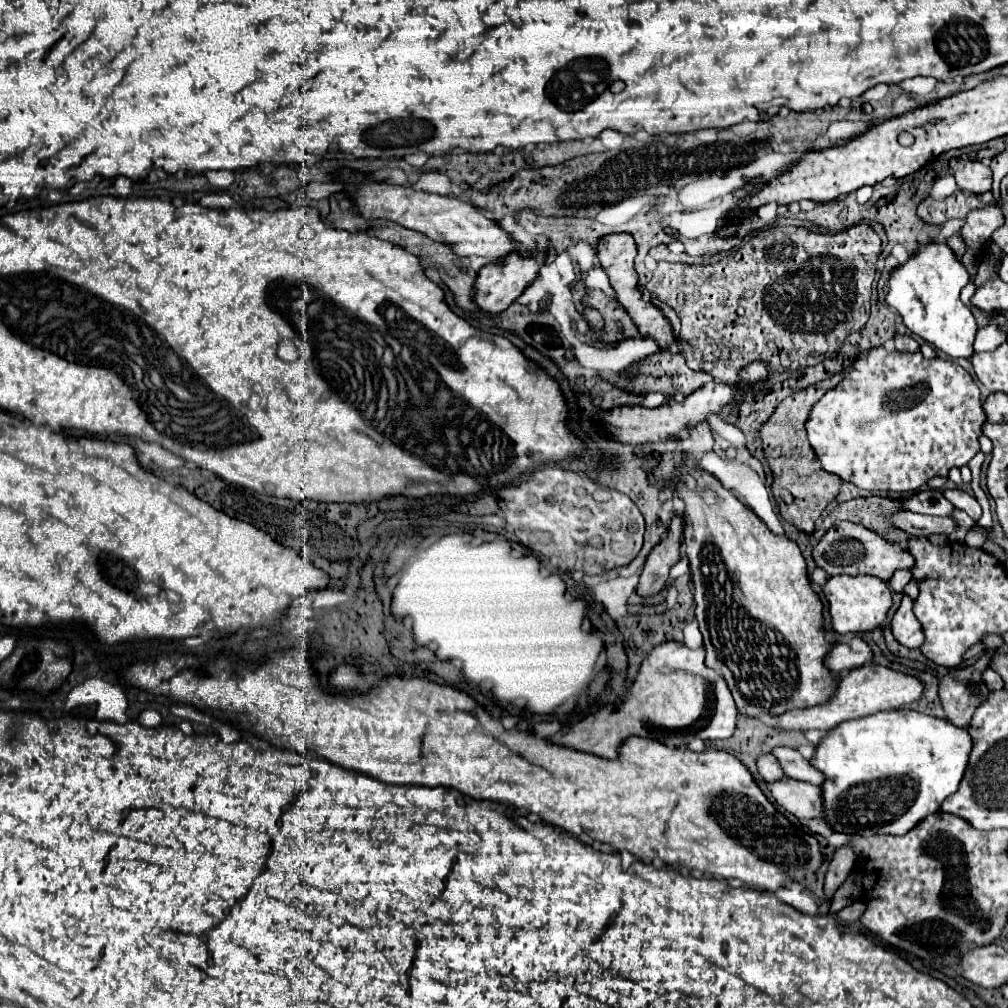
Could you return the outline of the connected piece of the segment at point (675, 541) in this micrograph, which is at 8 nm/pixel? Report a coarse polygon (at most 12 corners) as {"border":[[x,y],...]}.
{"border":[[676,514],[668,538],[652,548],[636,588],[656,596],[680,560],[684,518]]}

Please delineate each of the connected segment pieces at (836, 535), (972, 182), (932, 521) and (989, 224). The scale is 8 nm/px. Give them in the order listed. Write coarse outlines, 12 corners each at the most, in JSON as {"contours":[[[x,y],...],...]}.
{"contours":[[[856,522],[834,524],[816,544],[832,576],[890,580],[912,568],[908,548]],[[952,158],[960,190],[982,194],[992,186],[990,168],[978,160]],[[908,510],[892,522],[914,536],[950,536],[958,528],[952,516],[926,516]],[[998,204],[968,214],[962,238],[968,248],[984,248],[1004,224]]]}

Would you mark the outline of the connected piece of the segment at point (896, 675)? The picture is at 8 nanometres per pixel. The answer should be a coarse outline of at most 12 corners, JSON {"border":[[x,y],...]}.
{"border":[[864,664],[830,702],[784,712],[782,730],[832,730],[898,710],[924,694],[920,678]]}

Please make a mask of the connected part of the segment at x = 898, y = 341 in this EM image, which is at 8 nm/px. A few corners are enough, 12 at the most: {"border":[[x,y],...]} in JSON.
{"border":[[896,334],[894,346],[902,352],[918,352],[914,338]]}

